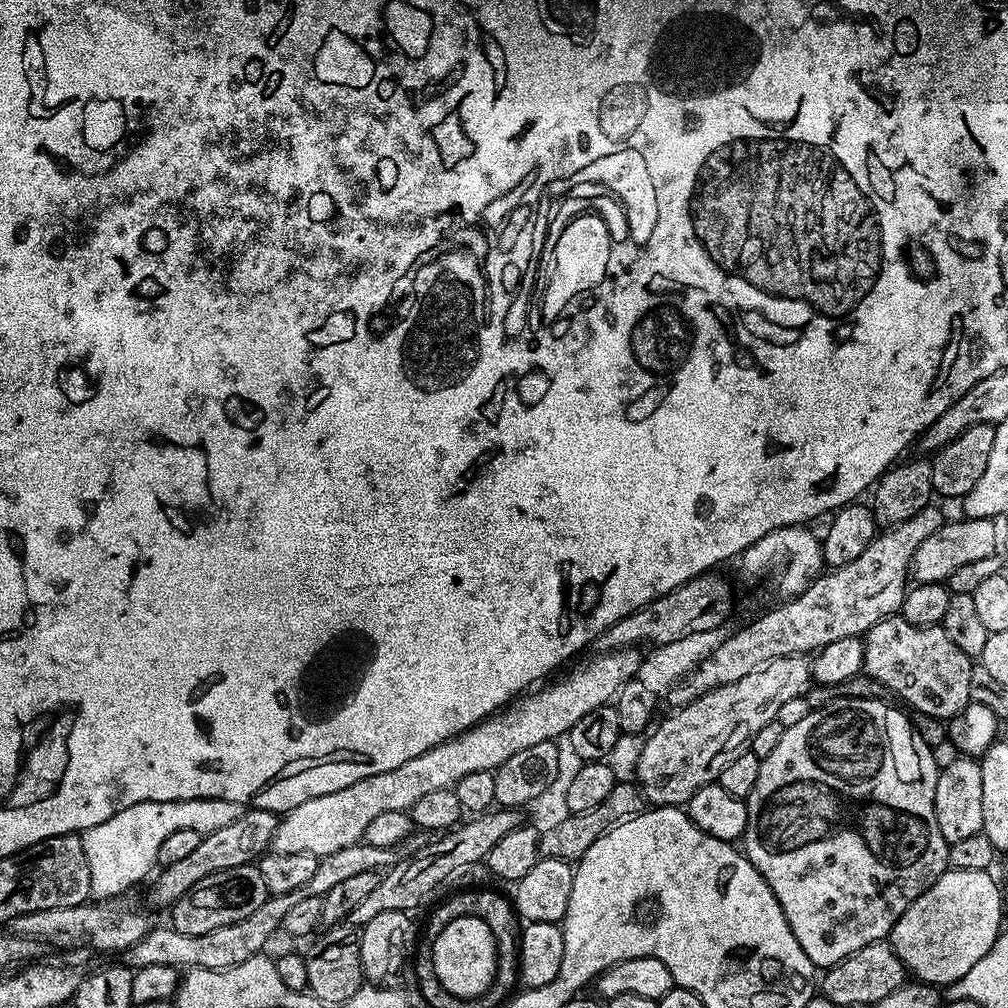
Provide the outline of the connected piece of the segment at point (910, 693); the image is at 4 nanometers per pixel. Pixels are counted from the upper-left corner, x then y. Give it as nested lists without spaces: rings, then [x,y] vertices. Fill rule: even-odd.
[[[899,614],[887,616],[863,637],[864,672],[889,688],[921,716],[951,718],[970,703],[970,674],[973,657],[962,654],[943,626],[915,628]]]

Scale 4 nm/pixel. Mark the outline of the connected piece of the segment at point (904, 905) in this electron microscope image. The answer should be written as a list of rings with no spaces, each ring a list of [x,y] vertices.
[[[857,694],[855,696],[842,696],[839,700],[831,700],[825,708],[811,709],[806,714],[806,718],[802,718],[802,722],[794,722],[794,726],[784,729],[782,739],[779,740],[778,746],[774,746],[774,750],[770,750],[770,754],[766,759],[760,761],[758,782],[754,782],[754,790],[750,790],[750,794],[746,798],[748,821],[746,822],[746,830],[742,837],[742,851],[744,855],[748,857],[748,861],[760,871],[762,878],[766,878],[770,890],[774,890],[774,898],[778,898],[778,906],[782,906],[782,914],[786,914],[786,922],[790,922],[790,930],[794,930],[794,938],[798,938],[798,946],[802,946],[802,950],[806,950],[806,958],[810,958],[810,962],[815,964],[817,969],[827,970],[831,968],[833,964],[845,960],[850,954],[862,950],[862,946],[870,946],[874,942],[884,940],[885,937],[891,933],[892,927],[896,925],[898,918],[905,910],[907,910],[938,877],[948,871],[949,844],[942,838],[942,830],[938,830],[938,818],[934,810],[934,790],[936,789],[938,763],[936,764],[936,760],[932,756],[935,756],[933,749],[928,748],[926,742],[922,742],[922,738],[916,735],[916,730],[911,719],[907,720],[898,709],[891,708],[890,705],[883,704],[880,700],[867,700],[863,694]]]

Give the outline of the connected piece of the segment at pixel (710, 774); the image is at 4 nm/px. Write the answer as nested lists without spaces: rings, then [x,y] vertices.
[[[808,656],[774,658],[774,662],[754,670],[754,674],[746,674],[746,678],[738,678],[738,682],[718,686],[689,704],[677,707],[673,716],[666,717],[647,733],[648,741],[640,748],[634,780],[644,793],[645,801],[652,806],[687,805],[688,799],[702,790],[702,786],[719,781],[720,771],[730,766],[738,754],[749,751],[754,734],[758,734],[766,722],[775,720],[778,710],[782,710],[789,698],[803,696],[812,683],[812,666]]]

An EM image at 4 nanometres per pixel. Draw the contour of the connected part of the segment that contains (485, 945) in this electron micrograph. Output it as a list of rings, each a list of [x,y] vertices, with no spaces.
[[[453,916],[435,933],[432,941],[434,974],[438,982],[451,996],[463,1000],[473,1000],[488,992],[488,987],[496,981],[496,933],[486,926],[482,918],[473,916]]]

